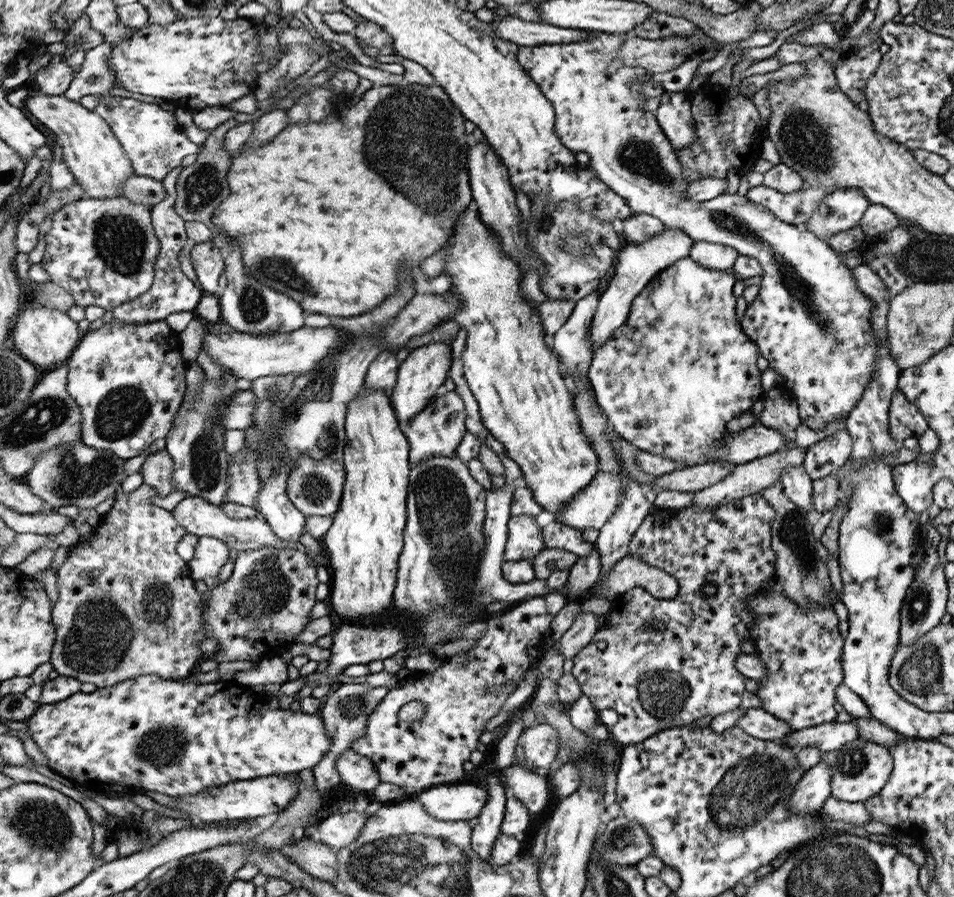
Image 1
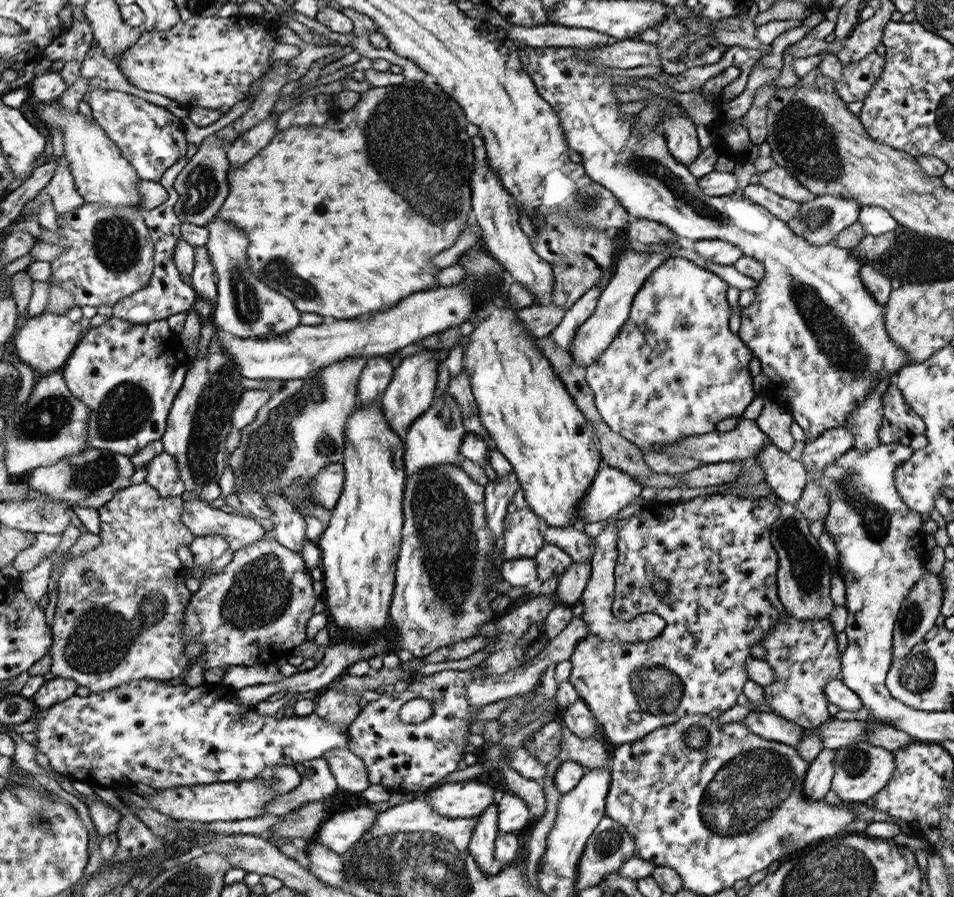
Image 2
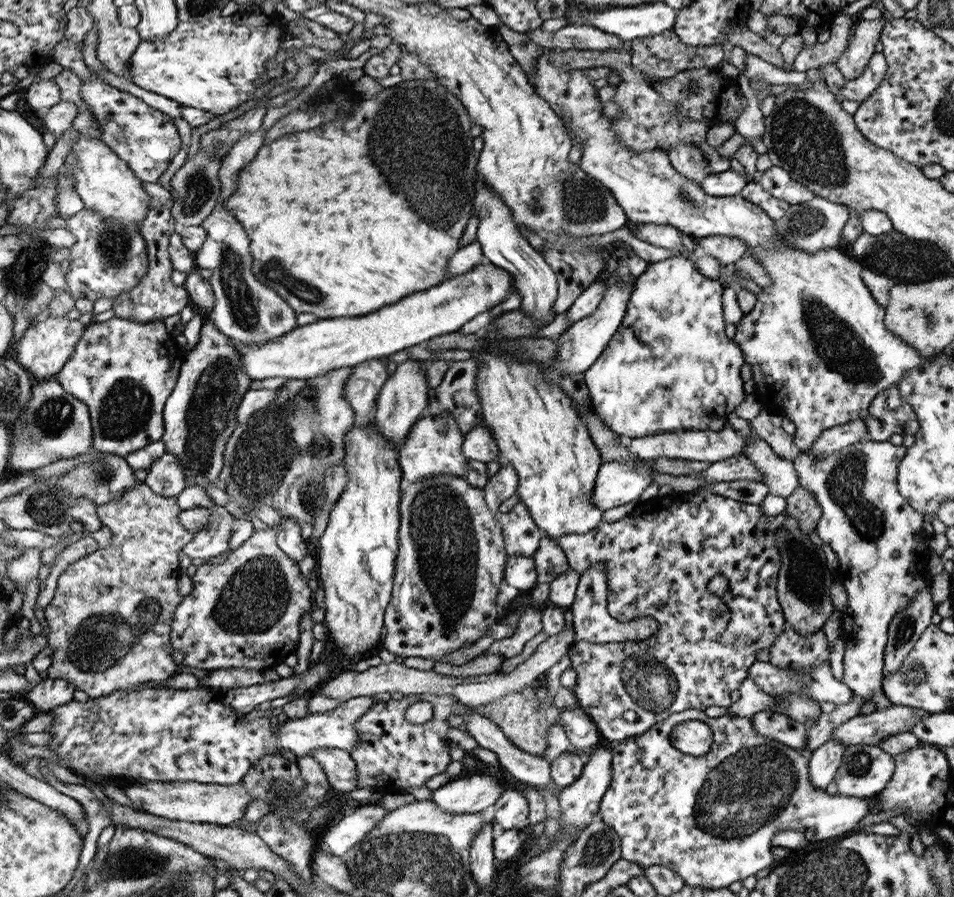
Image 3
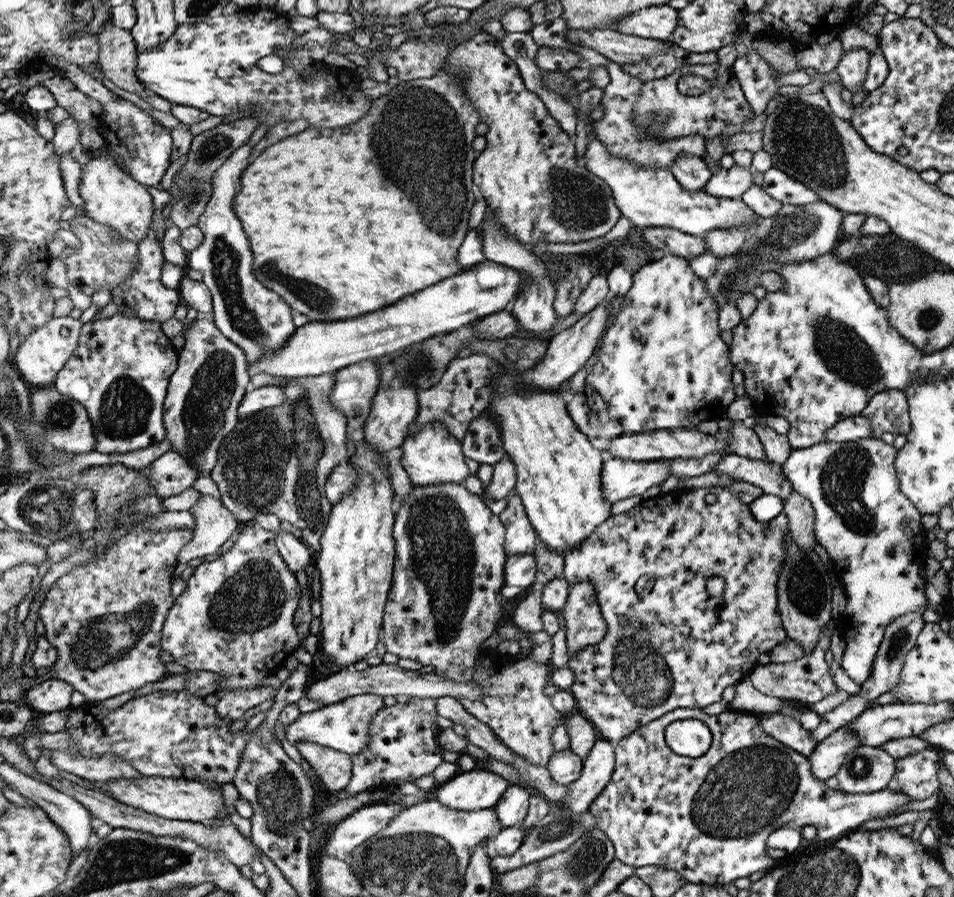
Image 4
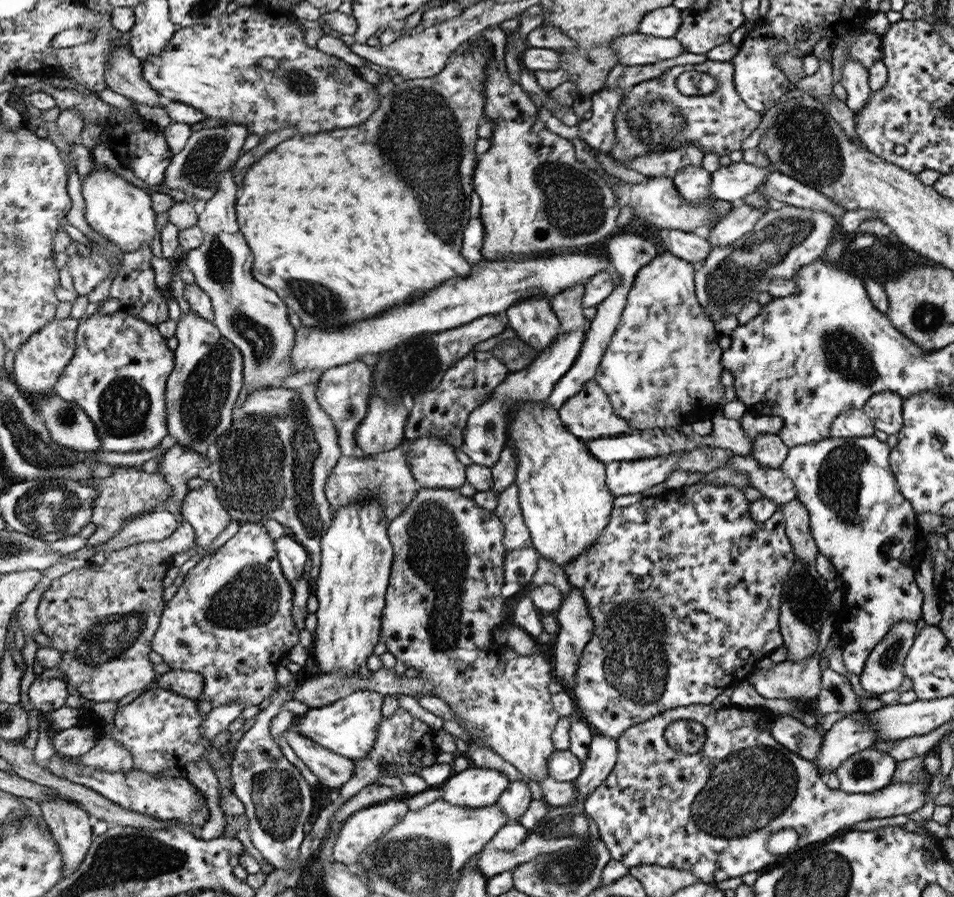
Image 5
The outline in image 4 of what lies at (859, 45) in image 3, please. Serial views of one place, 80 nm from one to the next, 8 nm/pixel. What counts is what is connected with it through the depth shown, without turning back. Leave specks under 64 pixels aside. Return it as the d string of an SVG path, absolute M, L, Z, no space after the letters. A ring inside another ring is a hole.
M864 48L846 52L834 70L840 76L842 85L853 94L852 104L854 107L867 97L867 94L862 91L862 83L866 79L870 57L870 52Z

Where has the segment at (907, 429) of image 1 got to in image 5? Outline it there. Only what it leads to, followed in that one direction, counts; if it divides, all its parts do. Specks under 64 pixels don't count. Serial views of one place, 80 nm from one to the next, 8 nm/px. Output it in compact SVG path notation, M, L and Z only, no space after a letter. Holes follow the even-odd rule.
M886 391L870 397L864 409L872 419L875 430L882 430L888 435L896 435L903 425L903 402L899 394Z

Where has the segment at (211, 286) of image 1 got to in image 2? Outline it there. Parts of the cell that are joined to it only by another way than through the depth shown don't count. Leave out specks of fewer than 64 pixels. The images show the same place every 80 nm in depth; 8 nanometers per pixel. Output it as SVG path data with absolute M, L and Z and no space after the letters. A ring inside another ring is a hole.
M205 246L195 247L195 265L191 272L192 288L198 297L209 300L212 304L214 304L218 293L214 272L214 265L209 259L207 248Z

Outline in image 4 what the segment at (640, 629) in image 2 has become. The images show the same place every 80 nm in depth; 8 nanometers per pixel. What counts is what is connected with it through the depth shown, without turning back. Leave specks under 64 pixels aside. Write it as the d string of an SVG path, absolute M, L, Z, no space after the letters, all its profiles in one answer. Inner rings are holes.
M589 581L577 582L569 590L569 598L561 609L562 618L566 622L566 646L569 659L577 654L584 646L599 643L608 634L608 625L602 617L600 605L596 598L594 585Z

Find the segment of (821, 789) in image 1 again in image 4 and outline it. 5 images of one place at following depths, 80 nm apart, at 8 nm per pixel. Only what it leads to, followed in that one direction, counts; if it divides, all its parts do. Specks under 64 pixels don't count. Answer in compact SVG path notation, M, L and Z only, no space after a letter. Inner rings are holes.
M844 725L824 739L809 756L810 766L814 776L828 780L835 776L844 763L847 754L861 745L860 739L855 737L849 726Z

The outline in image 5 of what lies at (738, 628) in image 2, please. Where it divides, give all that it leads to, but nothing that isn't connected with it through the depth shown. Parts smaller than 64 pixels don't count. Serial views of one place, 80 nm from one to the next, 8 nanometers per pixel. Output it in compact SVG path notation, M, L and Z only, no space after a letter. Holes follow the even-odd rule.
M699 482L691 486L682 487L681 489L666 490L657 496L644 497L639 502L636 502L636 504L626 506L626 508L615 508L613 510L612 520L609 522L609 525L606 526L606 534L602 534L602 538L598 537L597 542L594 543L585 554L578 556L572 563L568 563L568 565L563 568L572 588L579 588L582 591L587 604L587 611L590 617L594 619L594 638L588 641L578 661L572 697L575 699L576 708L581 718L590 725L596 733L617 739L630 727L649 721L651 718L657 717L659 714L665 713L666 711L690 705L711 705L712 700L714 700L718 694L722 693L725 688L744 682L745 679L749 678L756 671L756 664L759 660L768 657L775 649L783 645L784 637L782 637L779 628L781 590L784 579L789 576L789 571L793 569L794 562L796 562L796 554L789 541L784 514L781 511L776 512L770 520L758 523L752 520L749 506L750 502L746 499L745 492L740 487L731 484L713 486L712 484L702 484Z

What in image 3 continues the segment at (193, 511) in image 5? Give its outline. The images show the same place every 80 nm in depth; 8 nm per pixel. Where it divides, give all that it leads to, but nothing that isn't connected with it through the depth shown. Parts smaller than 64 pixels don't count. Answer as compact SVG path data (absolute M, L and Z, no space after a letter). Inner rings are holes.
M216 504L209 510L212 516L208 528L200 530L200 533L184 549L183 553L191 560L200 558L207 561L209 558L229 552L228 540L232 533L234 517L226 511L225 507Z

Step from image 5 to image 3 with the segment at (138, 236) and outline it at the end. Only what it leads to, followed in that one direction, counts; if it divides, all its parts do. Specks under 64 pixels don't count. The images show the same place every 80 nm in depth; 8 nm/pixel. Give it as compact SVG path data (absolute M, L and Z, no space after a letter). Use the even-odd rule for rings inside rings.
M77 130L77 136L74 136L74 145L70 155L76 156L76 162L72 164L75 176L75 191L85 204L85 208L97 211L102 218L114 218L120 222L125 222L130 226L133 222L142 227L141 222L152 208L152 198L144 187L144 182L133 173L129 163L122 159L110 148L109 144L102 140L92 138L91 135L81 135Z

